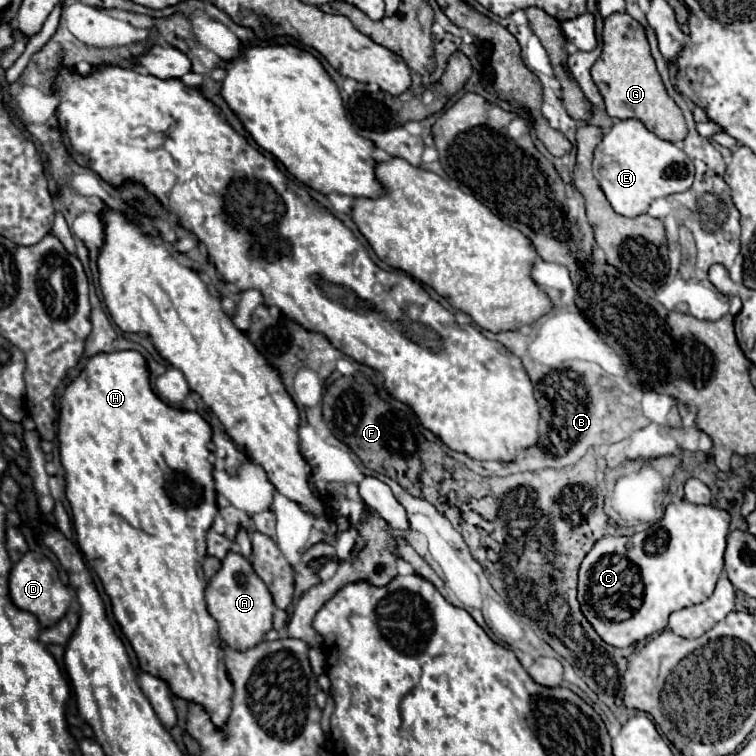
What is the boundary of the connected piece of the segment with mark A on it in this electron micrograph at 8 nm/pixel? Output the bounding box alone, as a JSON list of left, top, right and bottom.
[205,551,275,651]

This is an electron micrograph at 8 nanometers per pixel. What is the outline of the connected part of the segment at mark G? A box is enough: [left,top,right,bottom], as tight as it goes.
[591,13,687,143]

